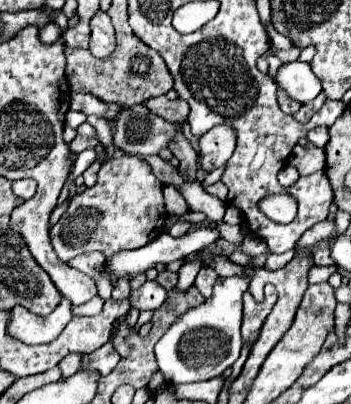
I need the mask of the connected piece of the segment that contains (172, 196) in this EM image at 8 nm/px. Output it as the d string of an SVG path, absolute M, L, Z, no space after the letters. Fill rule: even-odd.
M166 185L166 187L164 187L164 201L166 201L166 211L168 211L168 213L184 215L184 213L188 211L184 197L182 197L172 185Z

